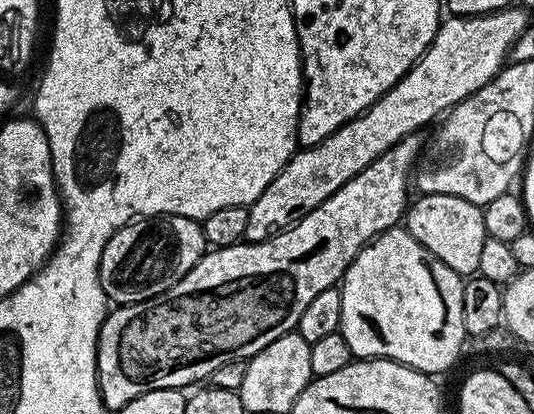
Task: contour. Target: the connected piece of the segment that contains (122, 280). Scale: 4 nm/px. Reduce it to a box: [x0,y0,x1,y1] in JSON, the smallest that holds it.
[100,215,206,304]

